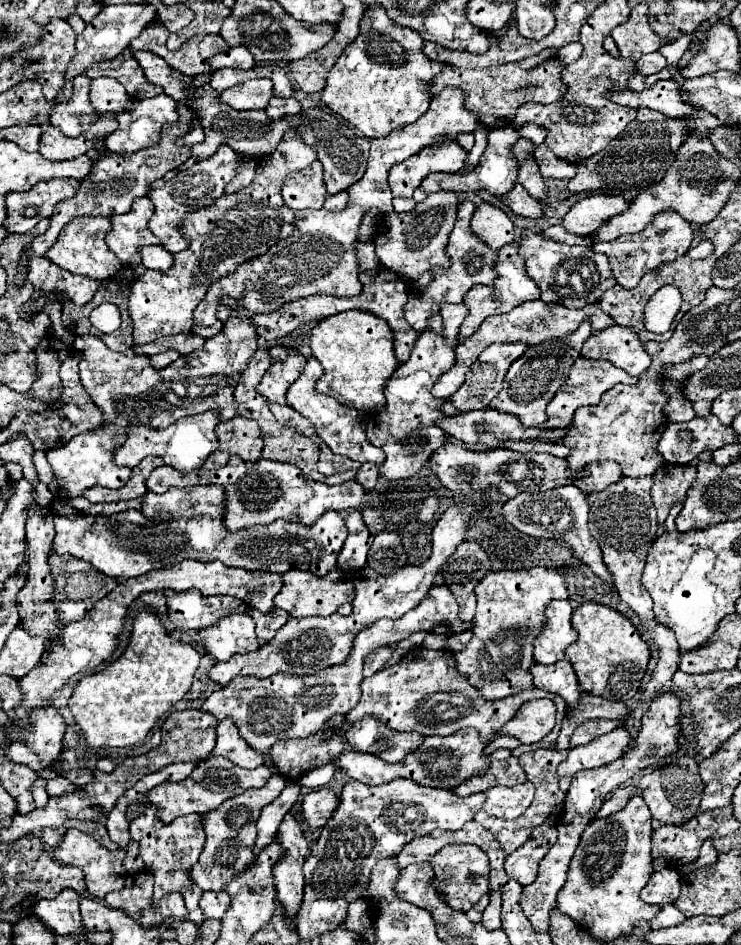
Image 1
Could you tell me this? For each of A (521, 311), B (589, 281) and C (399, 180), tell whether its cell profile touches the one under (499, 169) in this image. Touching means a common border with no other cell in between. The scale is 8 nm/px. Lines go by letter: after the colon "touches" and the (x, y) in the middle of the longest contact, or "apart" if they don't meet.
A: apart
B: apart
C: touches (441, 171)

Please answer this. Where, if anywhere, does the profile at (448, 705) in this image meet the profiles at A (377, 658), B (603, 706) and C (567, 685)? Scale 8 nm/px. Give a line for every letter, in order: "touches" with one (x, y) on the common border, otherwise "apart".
A: touches (377, 671)
B: touches (560, 726)
C: touches (553, 692)

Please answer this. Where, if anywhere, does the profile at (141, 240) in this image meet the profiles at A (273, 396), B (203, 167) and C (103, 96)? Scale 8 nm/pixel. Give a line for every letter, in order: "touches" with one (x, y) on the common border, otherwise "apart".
A: apart
B: touches (151, 218)
C: apart

